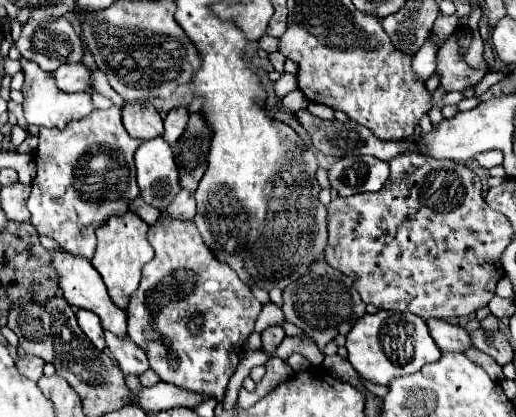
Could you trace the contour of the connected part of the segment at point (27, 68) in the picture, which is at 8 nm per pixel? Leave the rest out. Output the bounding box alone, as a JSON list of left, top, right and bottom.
[22,59,94,129]

